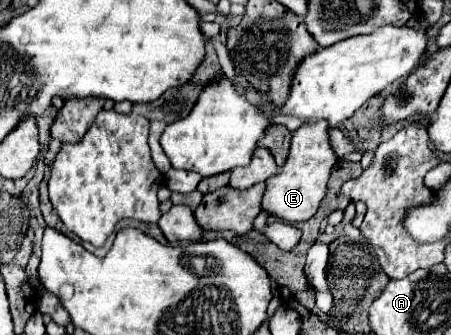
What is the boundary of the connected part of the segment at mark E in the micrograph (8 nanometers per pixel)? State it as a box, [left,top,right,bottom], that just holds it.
[261,120,337,222]

